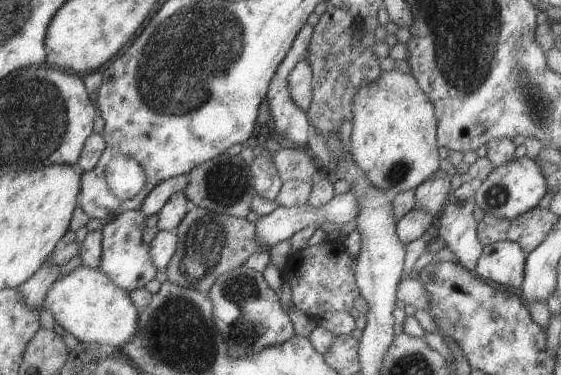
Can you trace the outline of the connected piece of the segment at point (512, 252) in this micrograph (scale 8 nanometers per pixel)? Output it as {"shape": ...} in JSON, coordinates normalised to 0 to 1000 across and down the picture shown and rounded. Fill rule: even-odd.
{"shape":[[[897,640],[859,656],[843,728],[861,749],[913,776],[927,765],[938,675],[922,648]]]}

